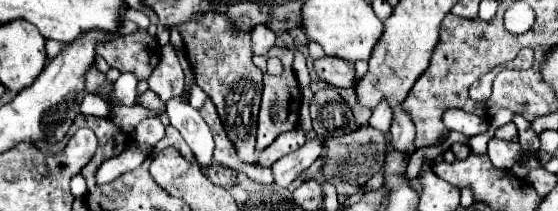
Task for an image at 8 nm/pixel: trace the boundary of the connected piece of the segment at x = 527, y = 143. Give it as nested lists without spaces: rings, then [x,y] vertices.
[[[514,115],[512,123],[518,127],[518,139],[520,139],[522,149],[524,149],[526,153],[534,153],[534,151],[538,151],[538,147],[540,147],[540,139],[538,139],[538,135],[530,129],[530,123],[528,123],[522,115]]]

